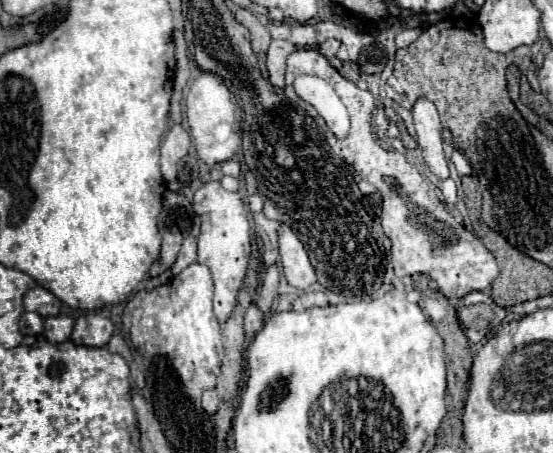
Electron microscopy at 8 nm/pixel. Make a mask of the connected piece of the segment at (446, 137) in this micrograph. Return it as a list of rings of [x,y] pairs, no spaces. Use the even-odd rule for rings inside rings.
[[[418,98],[418,100],[416,100],[416,104],[412,106],[412,116],[411,110],[385,110],[385,114],[395,123],[397,123],[397,120],[403,121],[404,126],[406,126],[406,130],[408,127],[410,131],[409,134],[411,134],[411,128],[413,132],[412,134],[418,134],[418,144],[420,144],[420,148],[422,148],[424,162],[428,164],[428,168],[432,170],[432,174],[436,174],[440,180],[444,180],[444,178],[448,178],[448,176],[450,176],[449,166],[450,161],[452,162],[452,160],[450,160],[450,156],[454,154],[454,150],[458,149],[454,145],[452,133],[448,128],[444,128],[444,126],[442,126],[440,114],[438,110],[436,110],[436,106],[434,106],[428,98]]]

